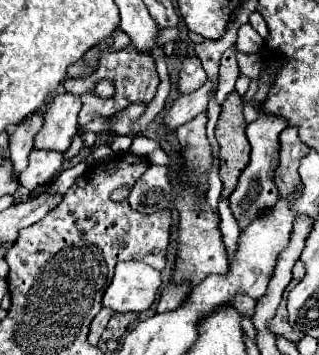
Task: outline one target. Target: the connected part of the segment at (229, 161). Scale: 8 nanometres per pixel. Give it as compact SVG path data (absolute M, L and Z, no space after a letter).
M233 90L225 104L221 106L221 114L215 126L215 136L221 146L221 168L219 178L223 182L223 198L231 196L237 188L241 172L249 164L249 140L245 136L245 118L241 96Z

